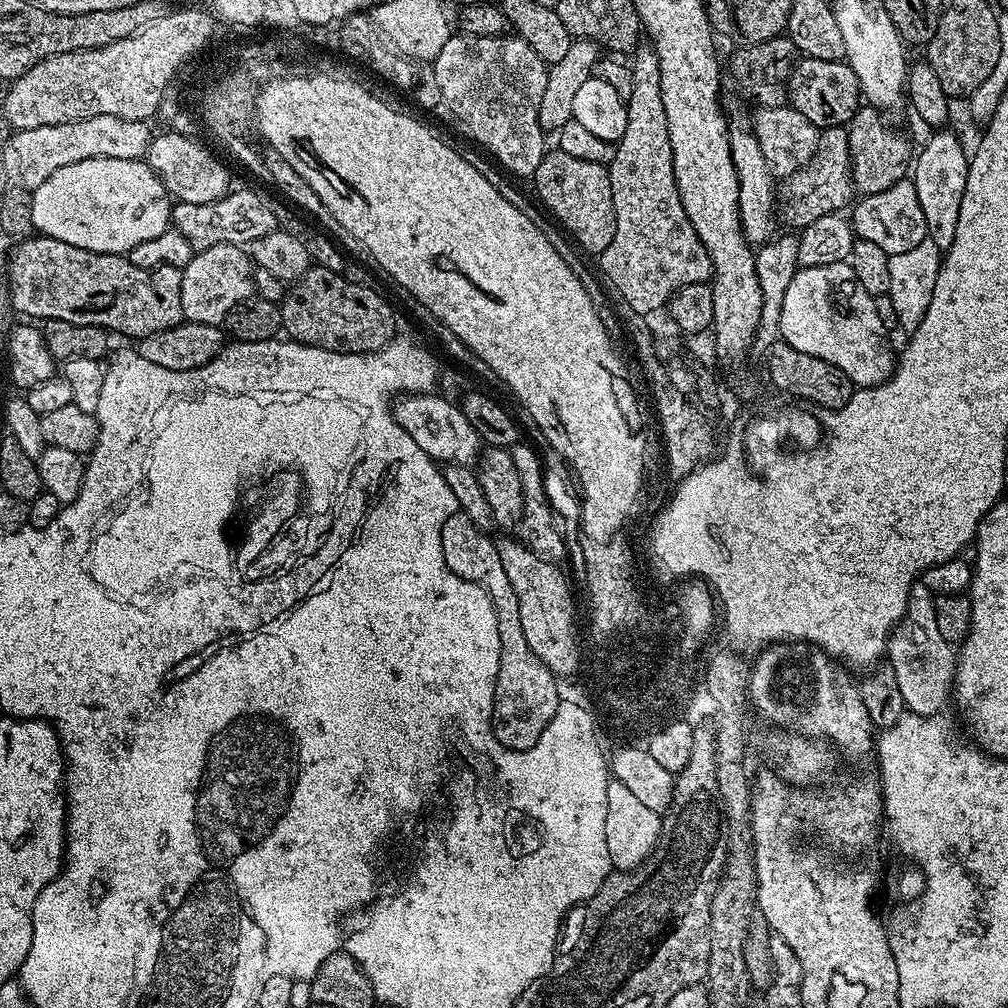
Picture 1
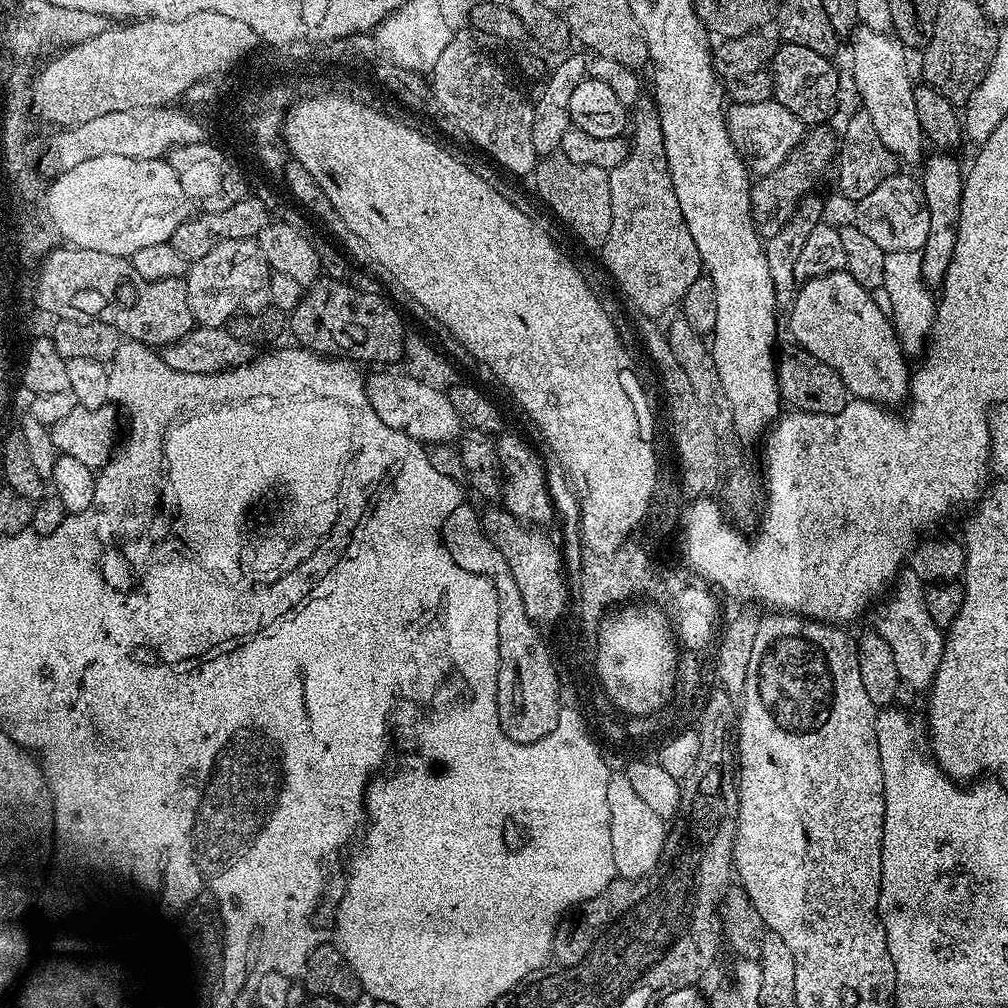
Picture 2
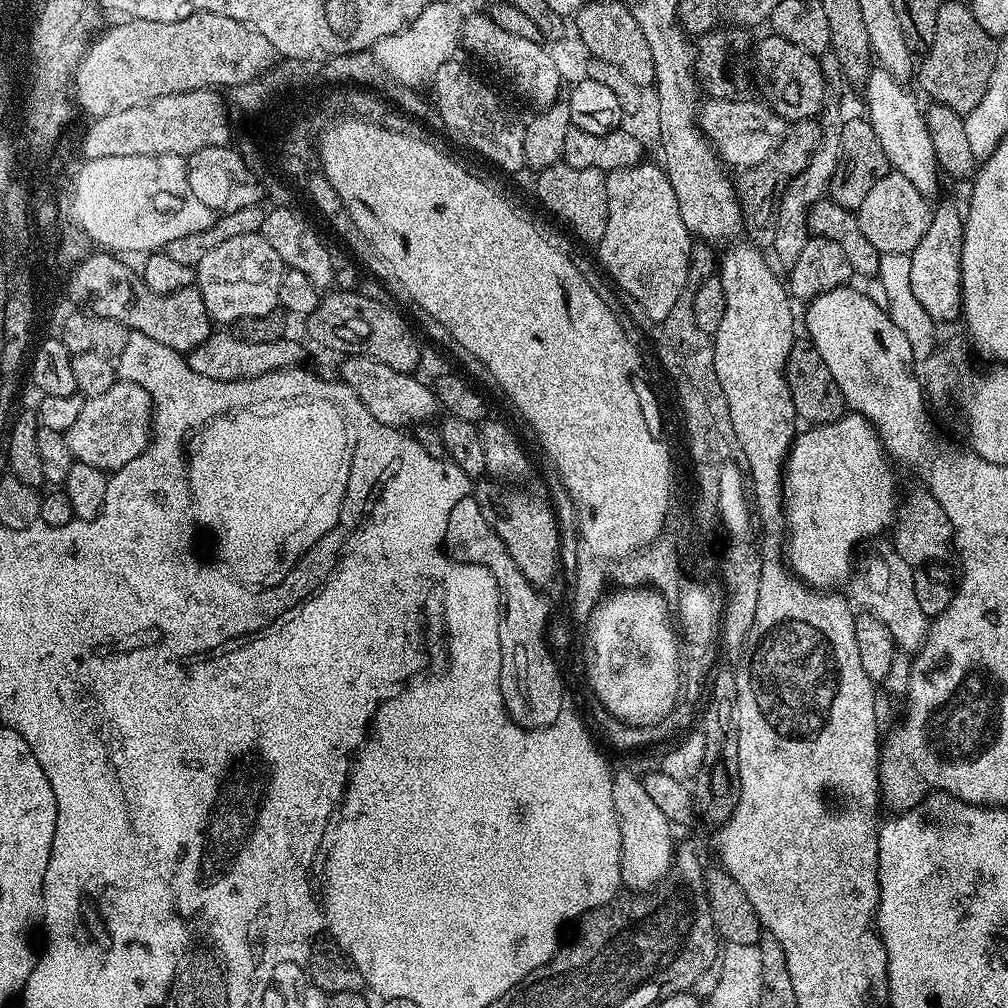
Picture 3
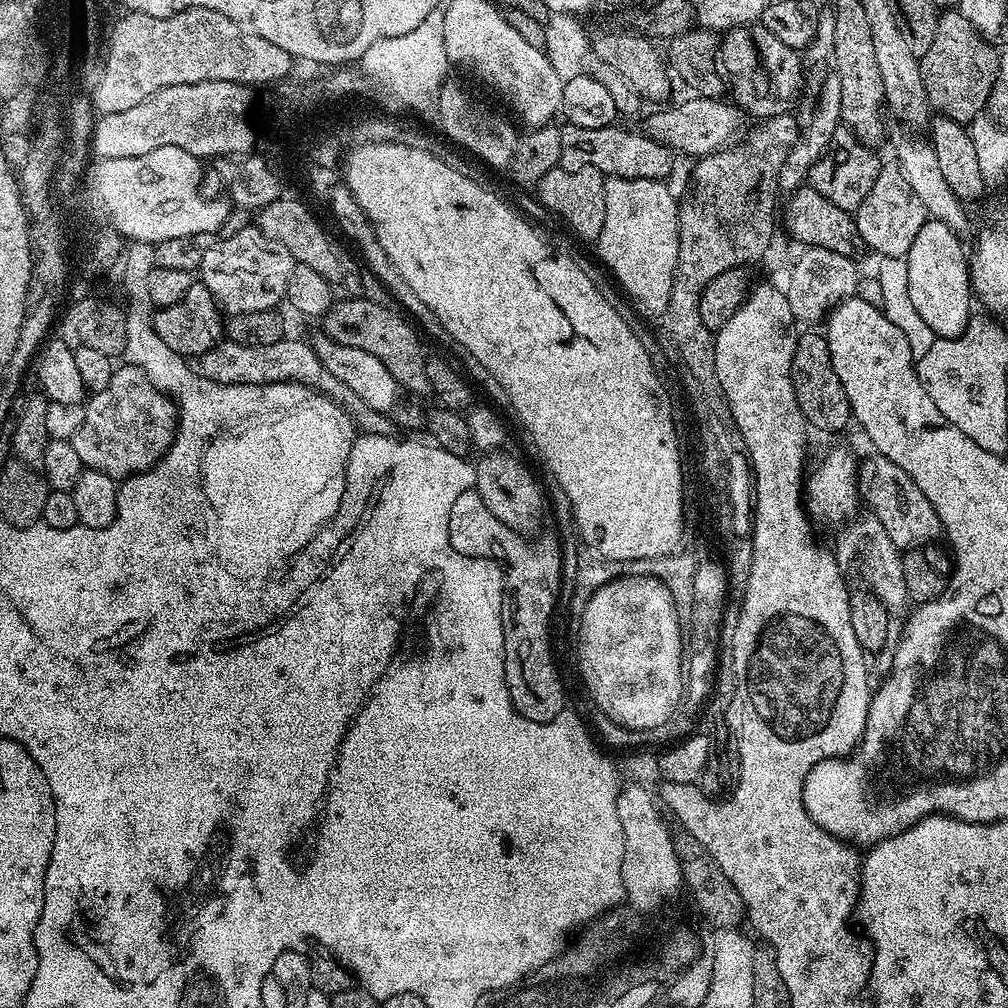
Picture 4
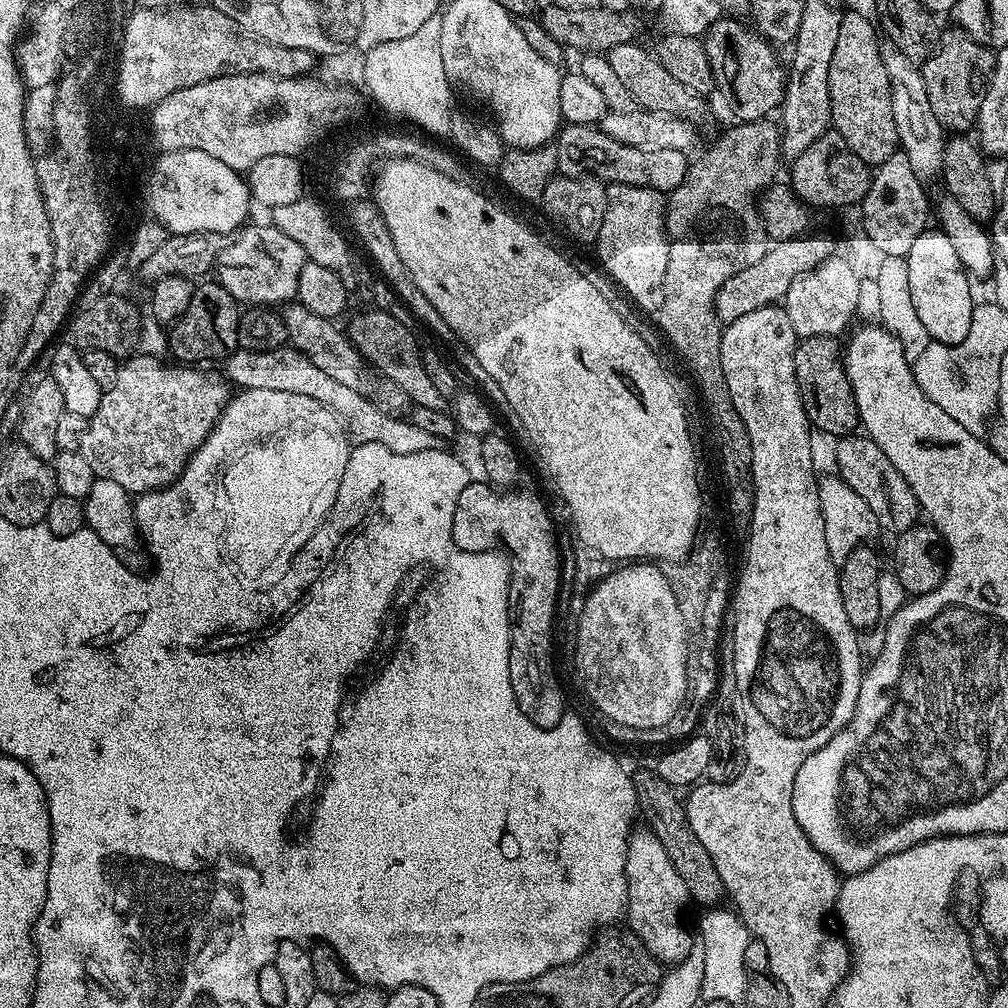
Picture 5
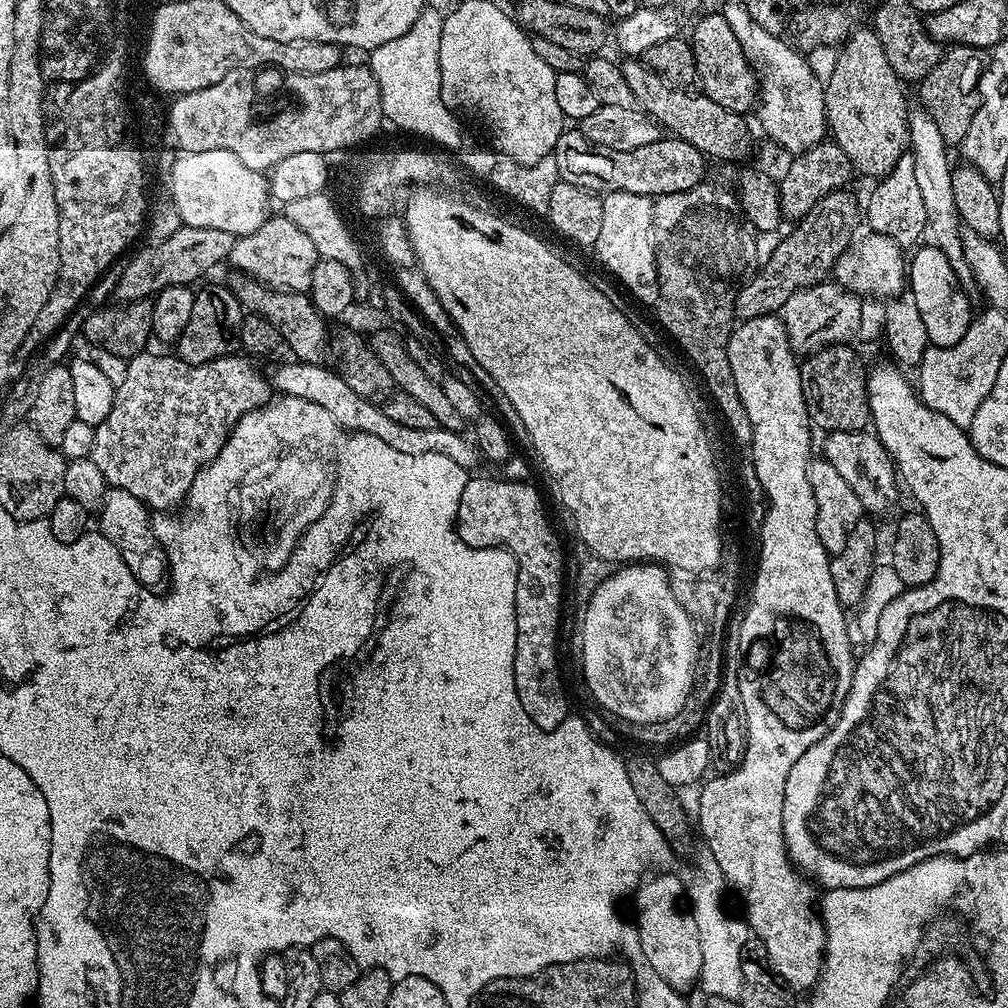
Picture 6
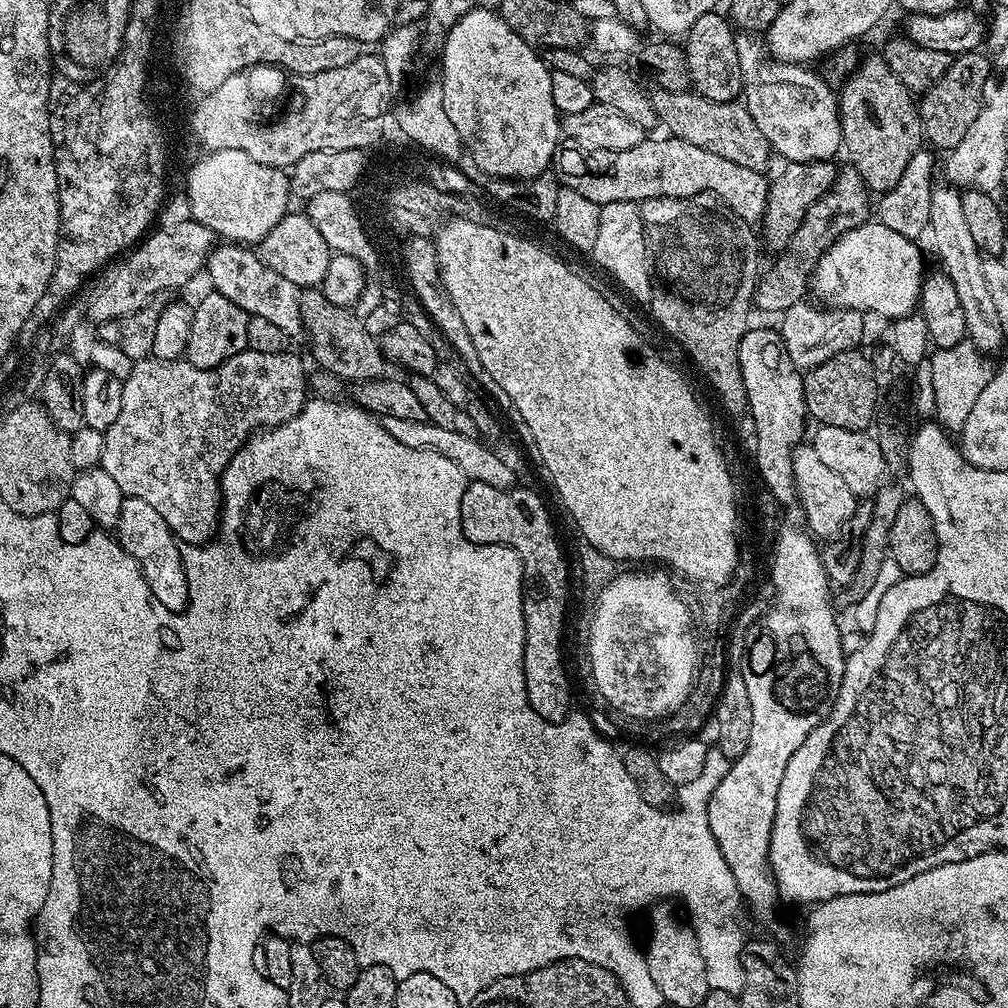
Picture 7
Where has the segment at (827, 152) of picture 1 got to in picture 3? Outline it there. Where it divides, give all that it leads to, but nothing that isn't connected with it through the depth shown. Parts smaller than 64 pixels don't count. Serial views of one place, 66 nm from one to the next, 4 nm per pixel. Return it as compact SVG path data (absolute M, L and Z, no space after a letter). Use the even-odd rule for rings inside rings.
M815 119L797 120L768 159L752 168L743 169L739 173L740 177L738 175L735 177L736 194L744 215L746 236L757 248L771 249L776 229L776 209L780 203L780 197L784 195L784 188L797 172L804 169L804 165L808 163L812 151L821 139L822 128Z

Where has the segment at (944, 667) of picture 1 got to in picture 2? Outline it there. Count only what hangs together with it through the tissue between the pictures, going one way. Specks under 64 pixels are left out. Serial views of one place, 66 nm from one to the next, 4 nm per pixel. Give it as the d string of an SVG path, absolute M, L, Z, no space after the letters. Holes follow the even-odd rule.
M904 570L897 575L892 597L880 608L876 616L875 627L881 638L888 643L894 654L894 666L898 666L898 674L905 685L927 690L932 686L932 679L940 665L944 653L945 633L934 624L930 613L926 610L924 591L926 584L912 571Z

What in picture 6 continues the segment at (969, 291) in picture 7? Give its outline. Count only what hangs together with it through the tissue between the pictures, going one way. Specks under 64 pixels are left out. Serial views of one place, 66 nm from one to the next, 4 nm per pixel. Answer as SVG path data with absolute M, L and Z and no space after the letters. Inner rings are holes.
M916 106L909 111L908 129L910 130L910 155L914 166L914 178L918 178L918 190L922 190L922 203L926 206L926 226L924 227L923 243L930 248L938 248L950 258L950 266L958 274L962 282L972 279L972 271L964 257L962 250L962 238L960 233L962 225L958 206L954 206L954 186L952 185L953 161L948 161L949 145L944 143L934 118L924 107Z

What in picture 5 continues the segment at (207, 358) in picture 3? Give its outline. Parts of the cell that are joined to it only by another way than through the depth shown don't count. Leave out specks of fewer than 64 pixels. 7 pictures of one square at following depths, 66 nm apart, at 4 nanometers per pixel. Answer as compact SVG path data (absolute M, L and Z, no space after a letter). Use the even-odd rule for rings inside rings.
M291 346L265 352L246 352L237 350L228 357L222 368L223 375L237 389L243 390L286 390L286 394L303 394L305 398L314 398L323 406L325 413L337 416L344 423L344 428L353 436L356 444L377 444L386 446L394 454L418 454L422 450L437 447L434 434L426 434L426 430L418 430L407 419L390 414L382 414L378 406L365 393L350 390L350 386L330 378L326 370L314 366L306 354L302 354Z

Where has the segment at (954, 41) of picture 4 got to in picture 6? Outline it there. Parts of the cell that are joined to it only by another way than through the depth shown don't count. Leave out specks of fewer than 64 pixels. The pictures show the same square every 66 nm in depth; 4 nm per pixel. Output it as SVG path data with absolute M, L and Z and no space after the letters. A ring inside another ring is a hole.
M958 44L949 47L944 57L919 81L919 103L934 118L944 143L949 146L959 145L966 138L966 130L970 130L970 122L974 122L974 114L980 105L980 79L987 68L989 57L985 49Z

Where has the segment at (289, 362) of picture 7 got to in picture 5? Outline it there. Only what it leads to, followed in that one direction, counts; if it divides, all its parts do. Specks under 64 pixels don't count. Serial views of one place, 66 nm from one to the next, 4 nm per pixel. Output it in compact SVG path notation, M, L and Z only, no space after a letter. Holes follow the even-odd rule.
M143 354L133 355L131 358L123 361L118 378L114 382L112 388L103 389L100 397L100 405L94 415L91 416L88 422L88 429L86 434L82 434L82 442L78 451L90 462L90 467L96 478L102 480L109 480L110 482L118 482L123 486L129 494L139 494L142 492L152 492L156 488L167 488L173 480L180 474L180 469L188 465L188 459L192 457L192 453L200 447L202 441L211 434L212 428L216 425L216 419L220 417L224 410L225 404L230 399L230 384L227 379L219 371L216 372L200 372L199 367L196 366L176 366L180 368L164 368L165 361L155 356L146 356Z

